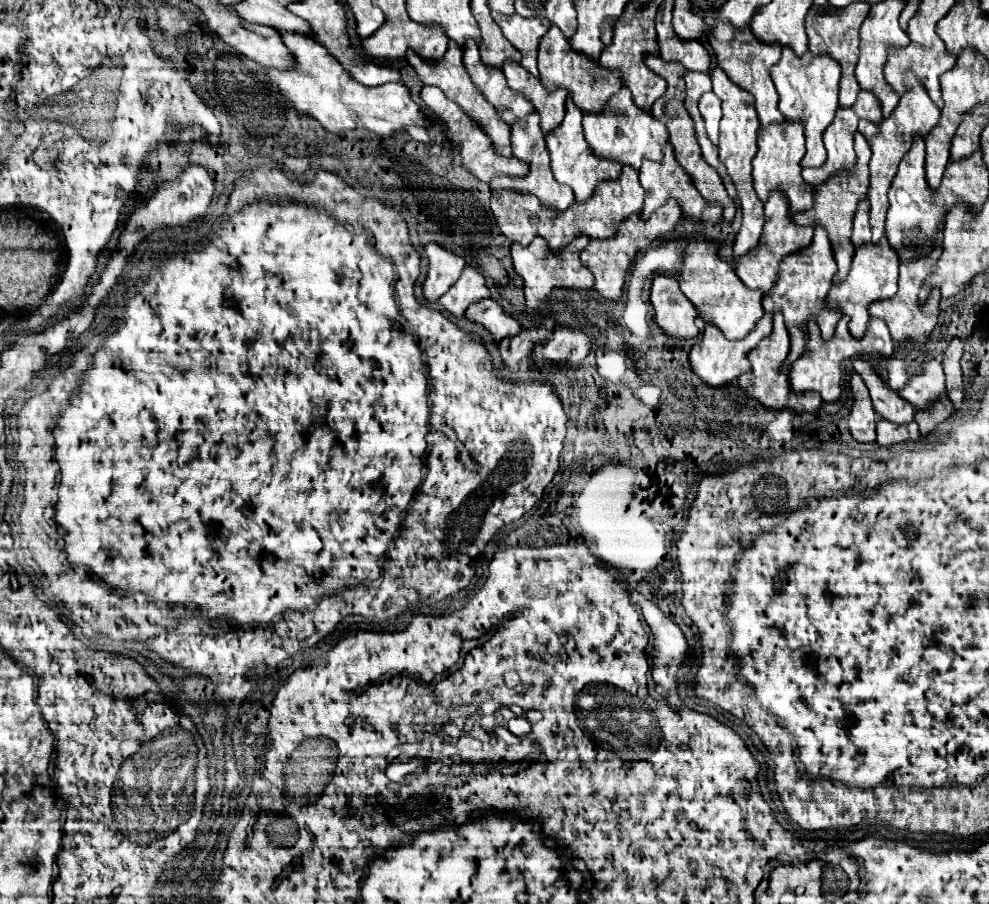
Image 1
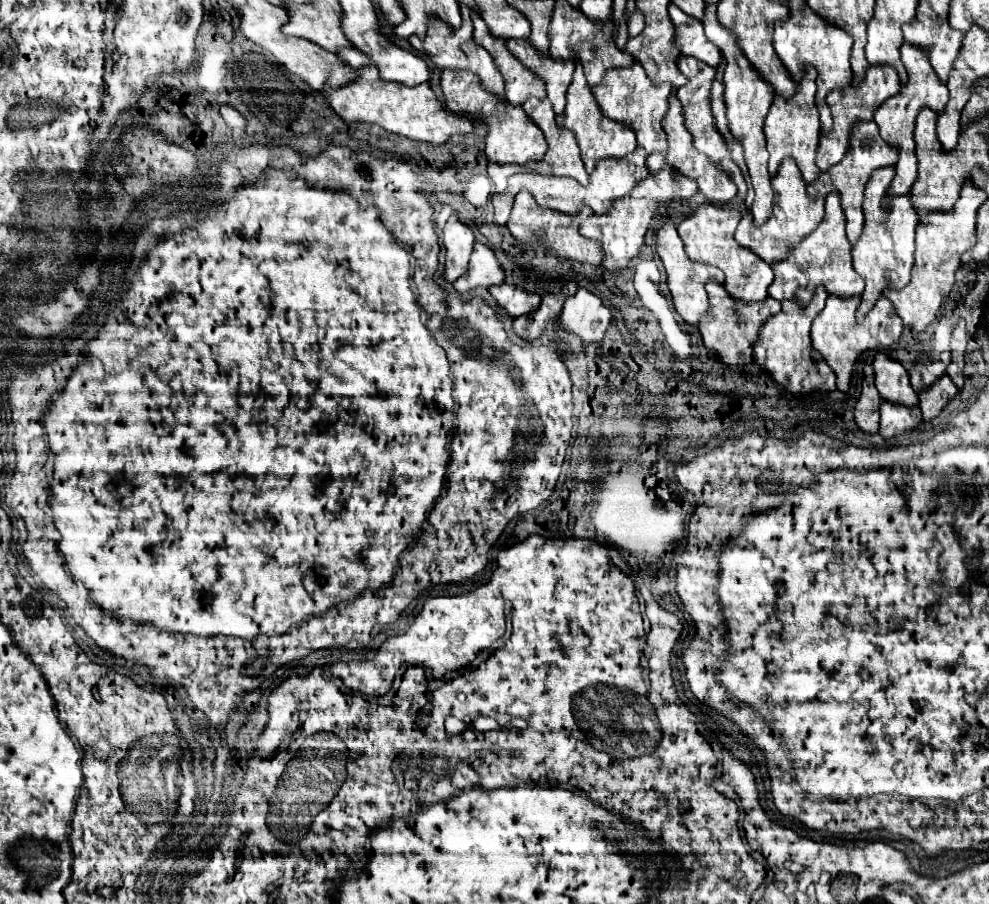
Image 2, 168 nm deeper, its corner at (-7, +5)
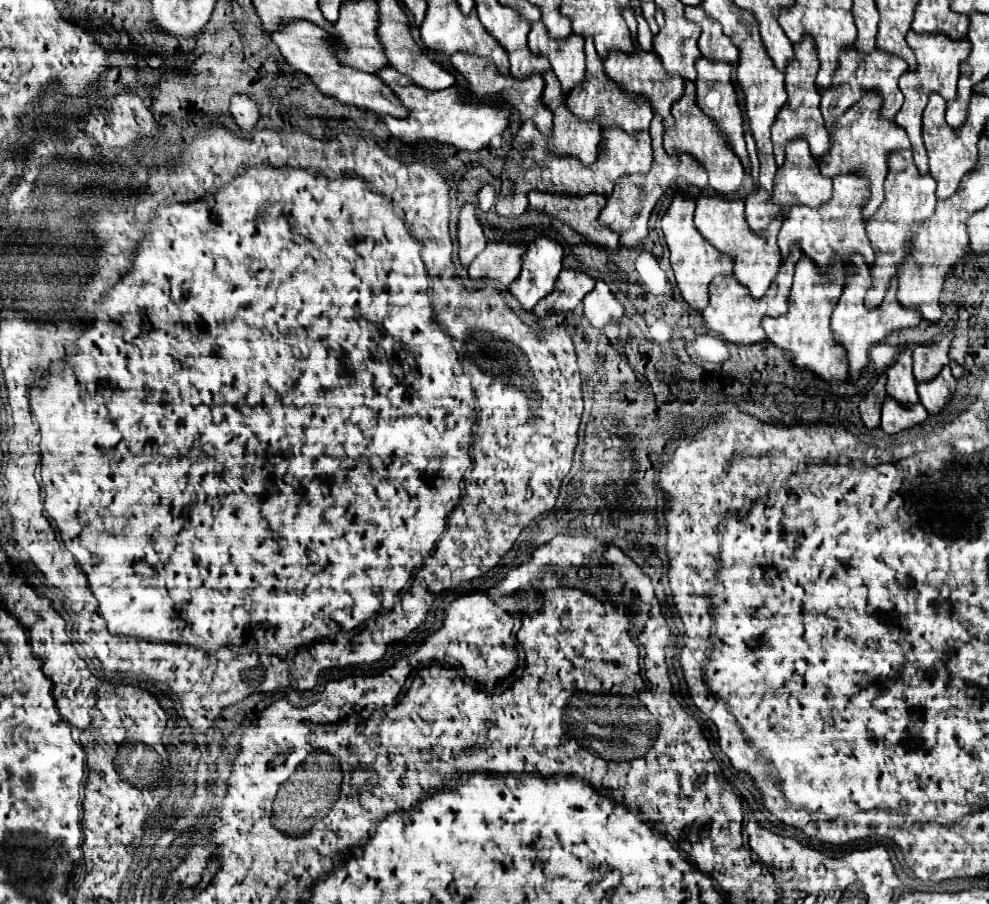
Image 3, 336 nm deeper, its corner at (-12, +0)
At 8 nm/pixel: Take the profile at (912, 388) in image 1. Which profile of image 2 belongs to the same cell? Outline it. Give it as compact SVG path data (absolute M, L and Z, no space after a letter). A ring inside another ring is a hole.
M943 352L935 362L927 364L927 366L913 366L909 370L909 374L911 374L911 386L915 388L915 392L923 392L935 380L939 380L939 376L943 376L949 362L951 362L951 354Z

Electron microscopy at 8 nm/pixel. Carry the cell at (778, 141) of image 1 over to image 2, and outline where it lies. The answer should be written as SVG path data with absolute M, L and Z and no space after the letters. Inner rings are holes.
M807 68L797 94L791 100L775 98L773 106L765 118L765 136L769 150L769 176L777 174L779 164L785 158L793 158L803 174L803 182L809 186L819 178L819 168L815 166L815 150L819 144L819 112L815 108L815 68Z

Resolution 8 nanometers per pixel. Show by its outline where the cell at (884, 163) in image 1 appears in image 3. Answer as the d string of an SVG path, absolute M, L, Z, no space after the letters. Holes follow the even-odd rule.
M908 31L906 41L912 47L918 65L916 65L916 69L906 71L904 77L900 77L900 91L904 93L904 105L894 121L906 129L910 143L912 143L912 151L914 151L914 163L920 169L920 173L926 175L928 173L928 157L926 157L926 149L924 149L924 141L922 141L922 111L928 103L930 93L940 93L946 101L952 101L956 97L960 65L968 57L972 45L968 45L966 37L960 41L952 41L948 35L942 35L942 33L926 35L926 33L912 33L912 31Z

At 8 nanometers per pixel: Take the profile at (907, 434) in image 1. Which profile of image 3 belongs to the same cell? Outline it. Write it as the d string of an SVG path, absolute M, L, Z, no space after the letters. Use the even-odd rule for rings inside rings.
M886 397L882 405L882 429L886 433L898 433L902 429L910 429L918 423L922 423L928 417L928 411L916 403L916 405L900 405L896 399Z

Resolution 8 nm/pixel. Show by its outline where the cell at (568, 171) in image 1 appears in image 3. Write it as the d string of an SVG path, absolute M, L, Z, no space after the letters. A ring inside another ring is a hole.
M586 37L584 51L586 51L586 77L568 95L570 111L580 119L596 119L600 121L602 127L616 123L622 125L628 133L634 133L634 129L648 129L652 121L652 107L644 105L644 101L632 101L628 93L620 93L620 89L616 89L614 81L608 81L604 73L604 61L600 61L600 55L592 45L592 37Z

